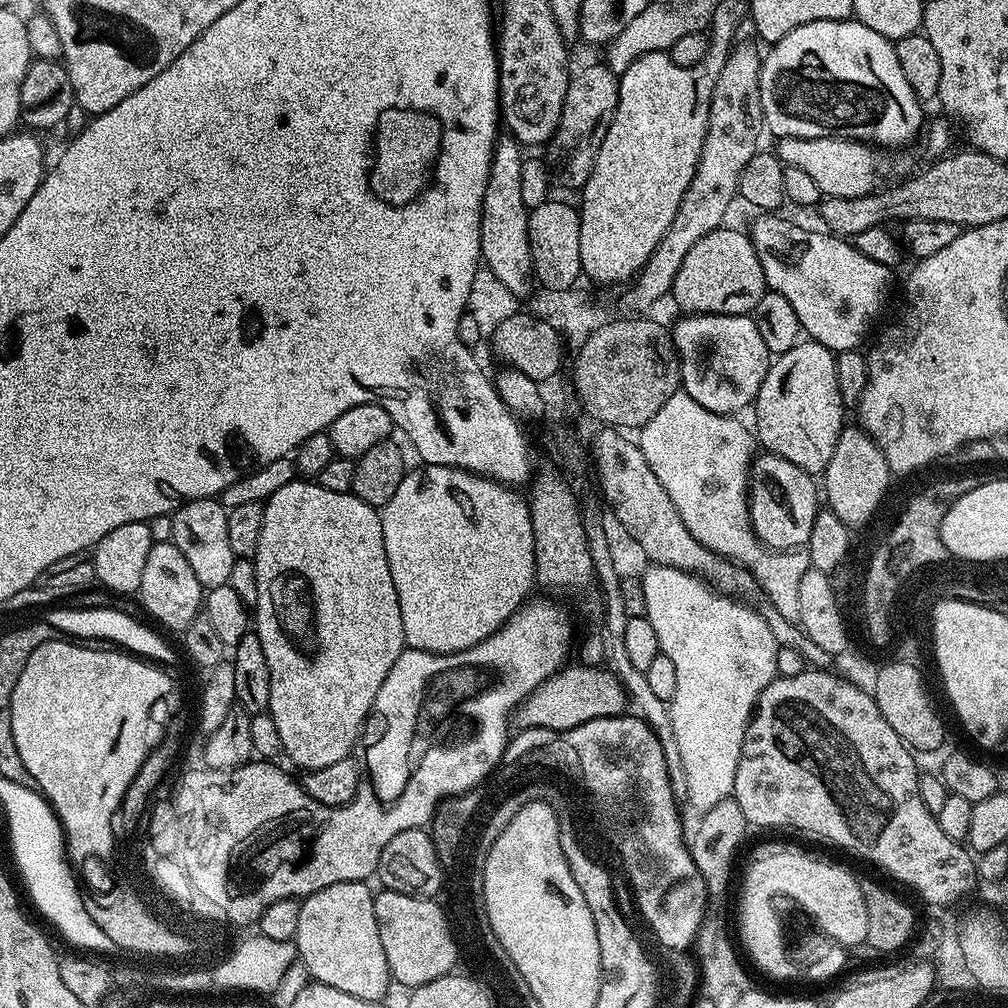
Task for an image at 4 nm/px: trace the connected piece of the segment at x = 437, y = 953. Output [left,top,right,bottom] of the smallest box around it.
[372,890,458,990]

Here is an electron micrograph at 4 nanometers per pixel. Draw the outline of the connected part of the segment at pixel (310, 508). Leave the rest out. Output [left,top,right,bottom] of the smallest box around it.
[254,478,406,770]

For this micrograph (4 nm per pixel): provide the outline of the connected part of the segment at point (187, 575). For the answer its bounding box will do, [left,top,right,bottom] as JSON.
[138,542,205,630]

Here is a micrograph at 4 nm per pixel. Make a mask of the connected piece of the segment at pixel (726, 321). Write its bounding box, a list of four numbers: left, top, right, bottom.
[671,312,770,414]

